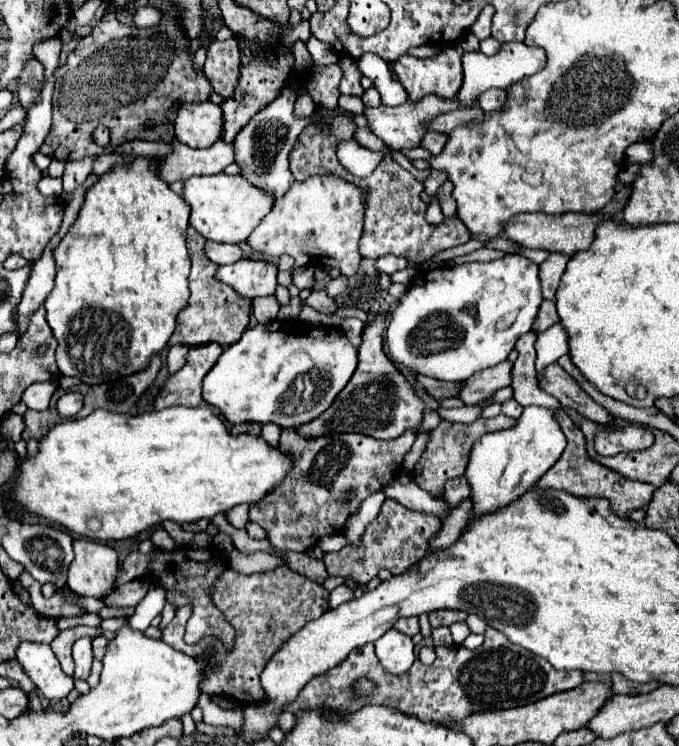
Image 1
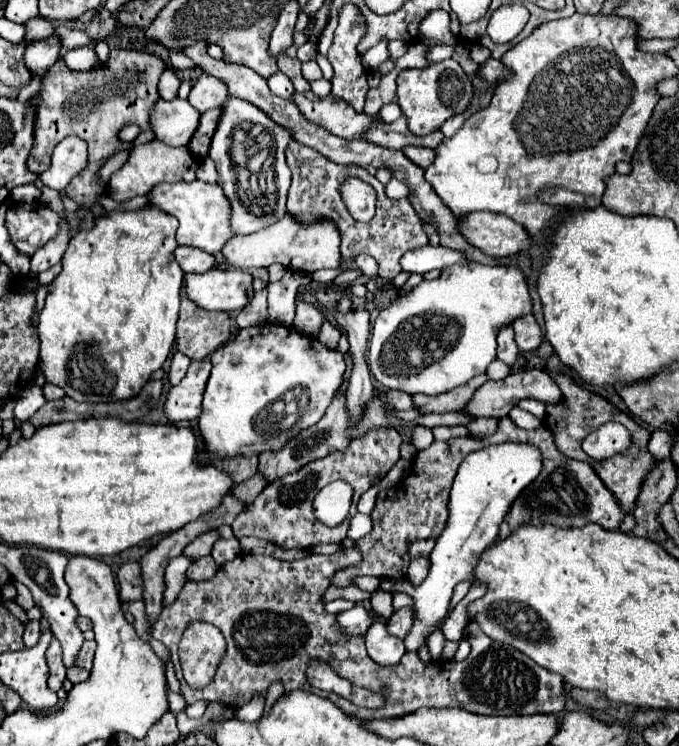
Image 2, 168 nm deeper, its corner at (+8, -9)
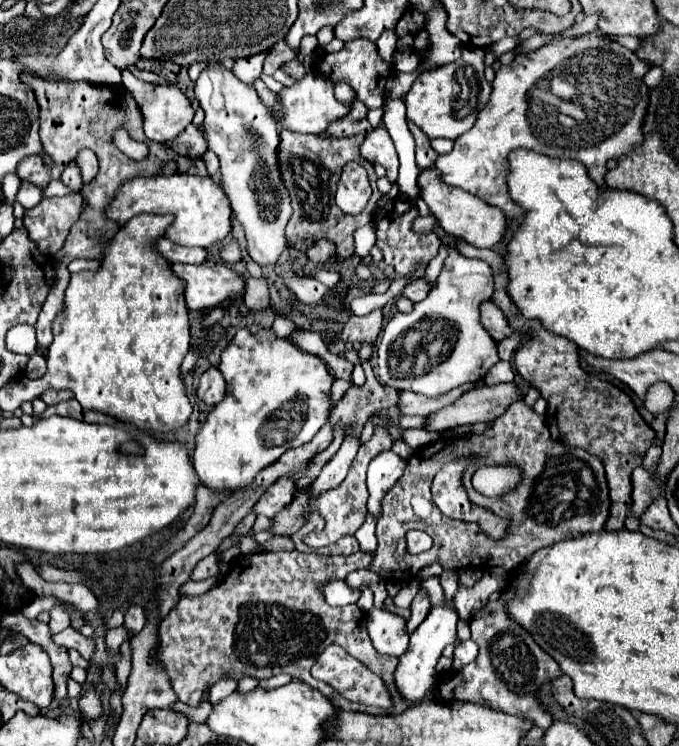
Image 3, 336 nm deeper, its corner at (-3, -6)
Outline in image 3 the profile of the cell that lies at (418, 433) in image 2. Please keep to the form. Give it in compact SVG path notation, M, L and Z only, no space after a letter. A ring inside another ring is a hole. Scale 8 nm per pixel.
M410 429L410 431L404 431L400 439L404 439L410 447L422 447L422 445L428 445L432 441L436 441L440 437L440 433L430 433L430 431L424 431L424 429Z

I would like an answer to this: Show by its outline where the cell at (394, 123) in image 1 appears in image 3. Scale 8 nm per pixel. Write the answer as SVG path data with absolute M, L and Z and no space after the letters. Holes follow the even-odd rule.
M308 73L302 81L294 83L292 87L284 87L278 93L278 103L280 103L280 111L270 111L270 115L274 117L274 121L280 127L290 129L294 133L318 135L324 131L324 123L328 123L328 119L334 119L336 115L348 115L348 111L350 111L350 107L336 101L332 83L328 83L328 79L324 79L322 75L316 75L316 73Z

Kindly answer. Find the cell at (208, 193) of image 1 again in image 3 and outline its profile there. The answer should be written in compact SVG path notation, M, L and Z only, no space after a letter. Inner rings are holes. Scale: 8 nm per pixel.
M174 173L174 175L156 175L156 177L136 177L124 181L114 199L108 203L104 215L106 219L118 223L124 227L128 219L140 213L156 213L174 215L174 223L168 225L164 231L164 237L170 239L176 245L186 247L210 247L224 237L230 235L230 203L228 197L224 199L222 187L212 177L196 177L186 173Z

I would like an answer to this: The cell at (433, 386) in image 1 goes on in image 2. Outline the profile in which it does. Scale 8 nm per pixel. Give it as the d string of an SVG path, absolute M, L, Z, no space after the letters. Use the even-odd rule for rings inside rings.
M389 390L387 398L389 398L389 402L391 402L391 406L393 406L395 410L411 410L411 408L415 408L415 406L413 406L413 396L407 394L407 392Z

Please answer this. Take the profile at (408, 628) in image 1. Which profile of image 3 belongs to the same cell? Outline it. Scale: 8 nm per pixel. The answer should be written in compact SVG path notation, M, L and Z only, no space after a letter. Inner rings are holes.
M420 589L418 591L418 595L414 597L414 601L412 601L412 617L410 617L410 621L408 621L408 631L410 633L414 633L416 629L418 629L418 625L426 619L426 615L430 613L430 599L428 599L428 593L424 591L424 589Z

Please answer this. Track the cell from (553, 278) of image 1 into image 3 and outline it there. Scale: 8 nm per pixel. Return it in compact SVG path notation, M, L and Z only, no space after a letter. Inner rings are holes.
M580 35L572 39L554 39L552 43L516 55L510 65L504 65L496 71L492 81L492 93L488 105L480 111L474 127L460 135L454 141L454 149L448 155L440 155L436 159L438 171L442 171L444 183L452 187L460 187L488 205L502 209L508 219L520 219L522 211L508 199L506 175L508 175L508 153L514 149L534 149L548 157L564 157L576 159L586 165L588 175L600 185L604 185L606 175L606 161L618 159L626 155L628 149L640 143L640 123L644 123L644 111L648 109L648 87L644 85L642 77L650 69L648 63L640 61L634 51L618 45L612 39L602 35Z

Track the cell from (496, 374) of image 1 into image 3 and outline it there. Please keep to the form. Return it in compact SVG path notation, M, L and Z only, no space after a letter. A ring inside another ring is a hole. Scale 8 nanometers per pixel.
M472 385L456 387L448 395L440 395L436 399L428 399L424 395L416 395L416 393L410 393L410 391L400 391L396 407L398 407L400 415L420 415L420 417L426 417L426 415L430 415L434 411L440 411L442 407L454 403L460 395L464 395L470 389L472 389Z

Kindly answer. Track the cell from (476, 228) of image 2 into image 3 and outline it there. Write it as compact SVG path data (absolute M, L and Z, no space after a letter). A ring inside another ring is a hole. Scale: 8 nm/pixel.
M428 167L428 169L420 171L418 187L420 187L420 197L424 199L430 213L436 217L436 221L448 235L464 239L466 243L470 243L474 247L492 247L502 239L504 227L506 227L504 213L500 209L484 203L482 199L470 195L468 191L446 185L436 167Z

